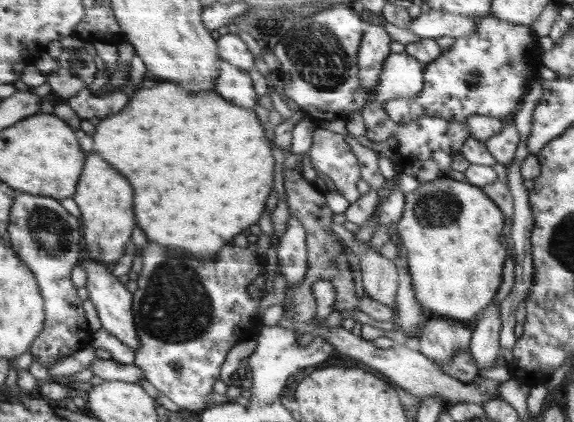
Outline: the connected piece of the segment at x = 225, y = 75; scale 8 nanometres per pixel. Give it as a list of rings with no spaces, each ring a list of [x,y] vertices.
[[[220,59],[220,70],[214,91],[220,96],[225,96],[225,100],[235,100],[237,105],[241,105],[245,109],[256,107],[257,94],[255,94],[249,74],[247,71],[239,70],[237,65],[233,65],[229,61]]]

